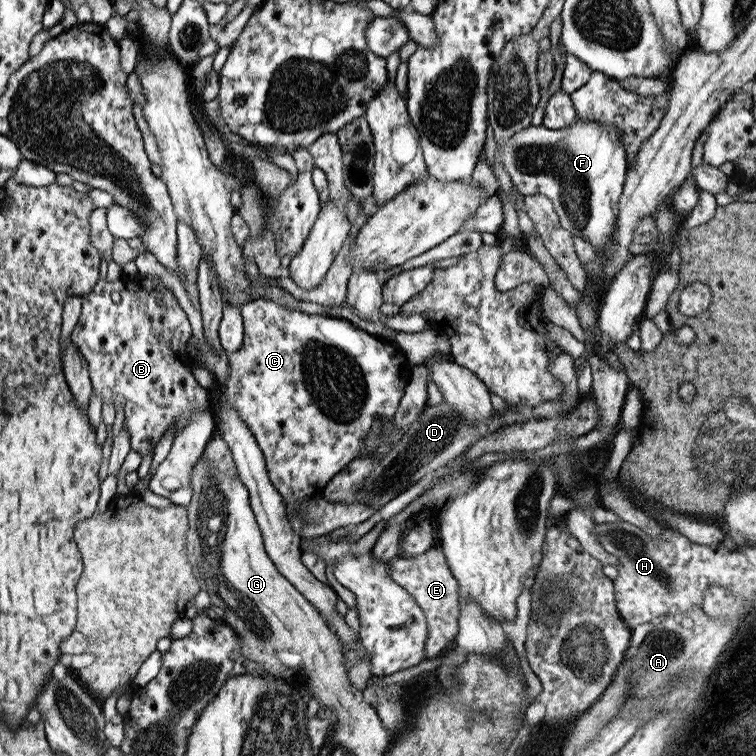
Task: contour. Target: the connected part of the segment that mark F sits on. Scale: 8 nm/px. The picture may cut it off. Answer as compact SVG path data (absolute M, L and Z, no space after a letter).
M580 120L560 130L550 130L544 125L530 125L515 132L507 141L496 140L495 158L501 160L504 170L517 190L524 195L544 194L554 206L560 226L570 232L572 237L584 237L596 253L614 257L614 230L618 219L619 198L623 193L627 175L626 150L622 144L622 135L616 128L608 128L593 120Z

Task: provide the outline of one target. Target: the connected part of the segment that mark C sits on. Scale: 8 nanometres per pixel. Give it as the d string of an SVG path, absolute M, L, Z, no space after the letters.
M264 298L249 300L241 306L240 318L244 327L244 344L236 353L228 353L229 377L223 383L223 396L237 410L247 427L252 431L258 446L263 450L266 472L272 486L284 499L287 517L293 529L301 536L301 530L305 528L305 514L297 514L297 508L306 501L312 501L314 497L322 497L327 482L344 469L350 461L359 458L363 444L363 438L369 433L369 428L376 415L394 417L399 407L402 395L411 379L412 364L408 362L404 351L396 344L388 342L367 331L360 329L347 319L326 315L310 315L302 311L288 310L285 306L266 300Z

